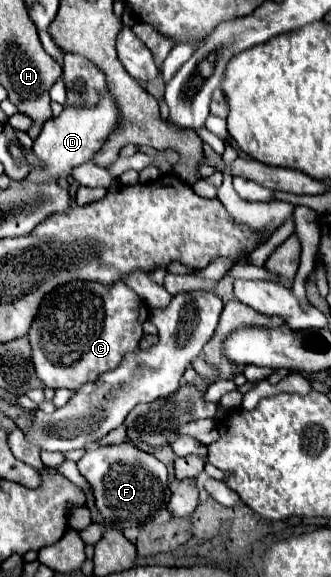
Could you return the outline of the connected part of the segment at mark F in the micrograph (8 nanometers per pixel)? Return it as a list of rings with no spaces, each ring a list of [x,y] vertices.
[[[92,444],[78,462],[78,470],[88,480],[96,510],[104,516],[104,522],[114,524],[120,530],[130,526],[144,526],[146,518],[148,520],[156,518],[170,500],[166,466],[132,444],[118,444],[118,446]]]

